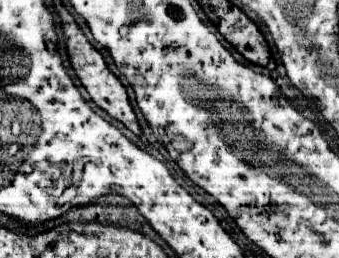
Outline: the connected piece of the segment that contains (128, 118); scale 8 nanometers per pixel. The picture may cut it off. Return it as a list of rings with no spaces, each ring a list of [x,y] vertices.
[[[63,23],[63,35],[65,35],[65,47],[67,47],[67,55],[69,55],[71,67],[75,69],[75,73],[77,73],[77,77],[81,79],[83,87],[89,91],[91,99],[93,99],[103,111],[107,111],[111,117],[115,117],[115,119],[121,121],[125,127],[129,127],[135,135],[141,135],[141,129],[139,129],[135,111],[133,111],[133,107],[129,105],[127,91],[125,91],[125,87],[121,85],[121,81],[107,69],[107,63],[105,63],[103,55],[87,41],[87,37],[81,33],[81,29],[79,29],[77,23]]]

